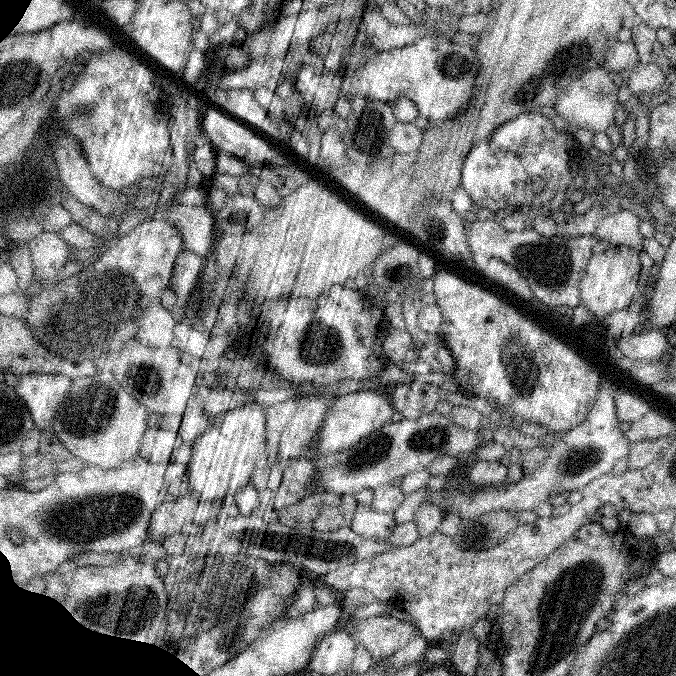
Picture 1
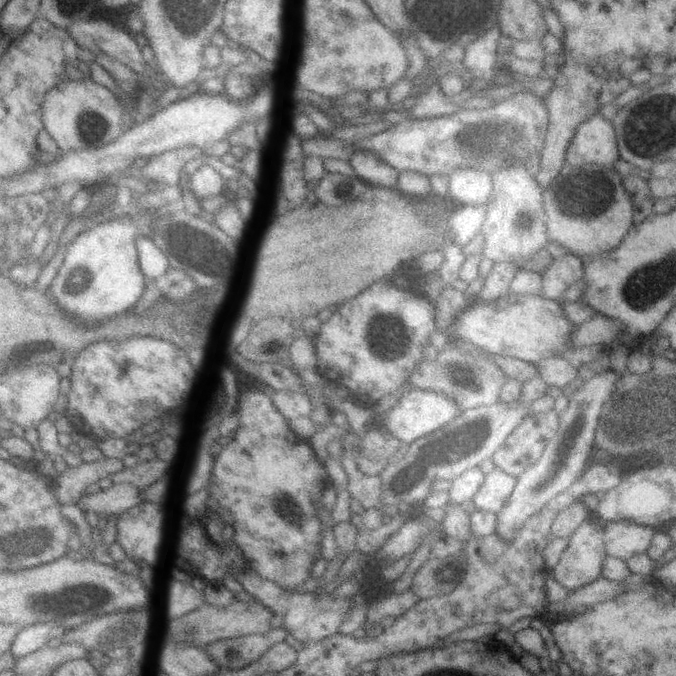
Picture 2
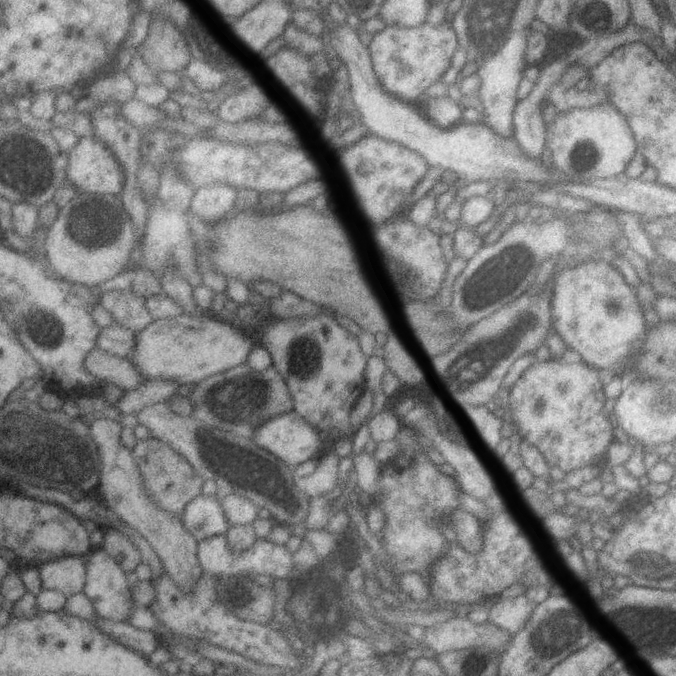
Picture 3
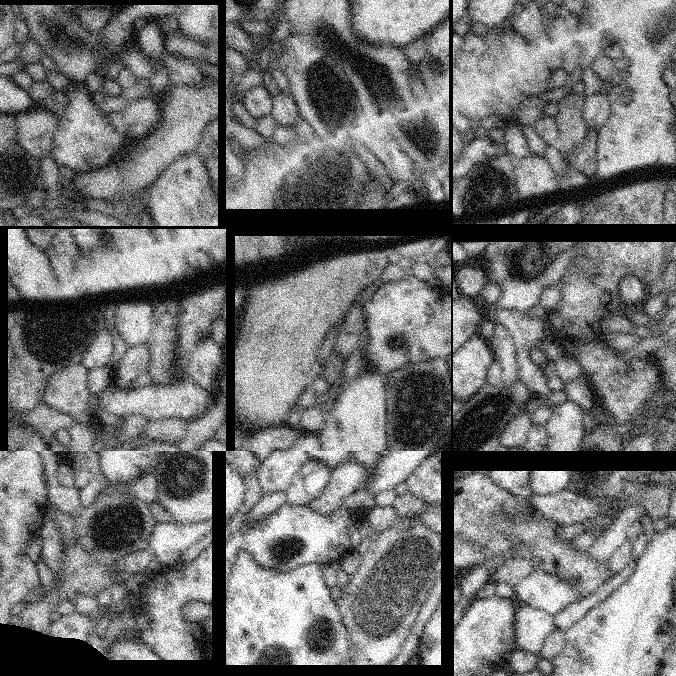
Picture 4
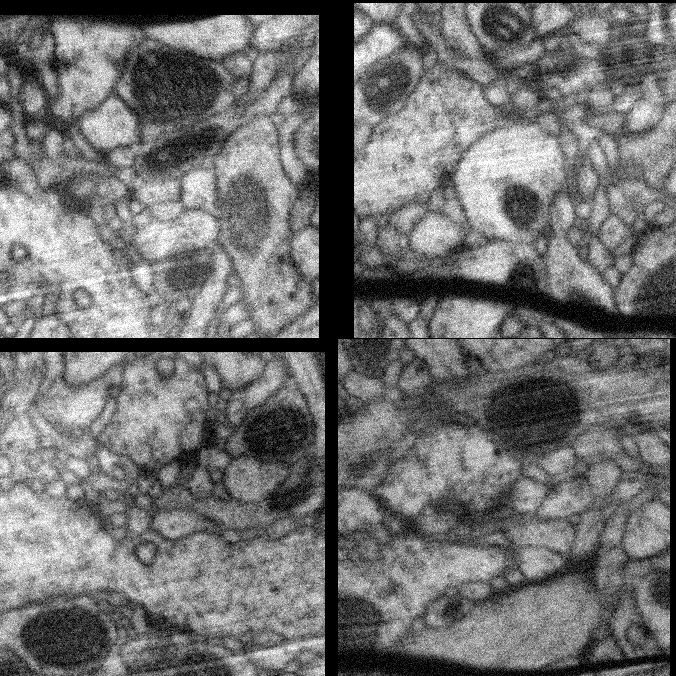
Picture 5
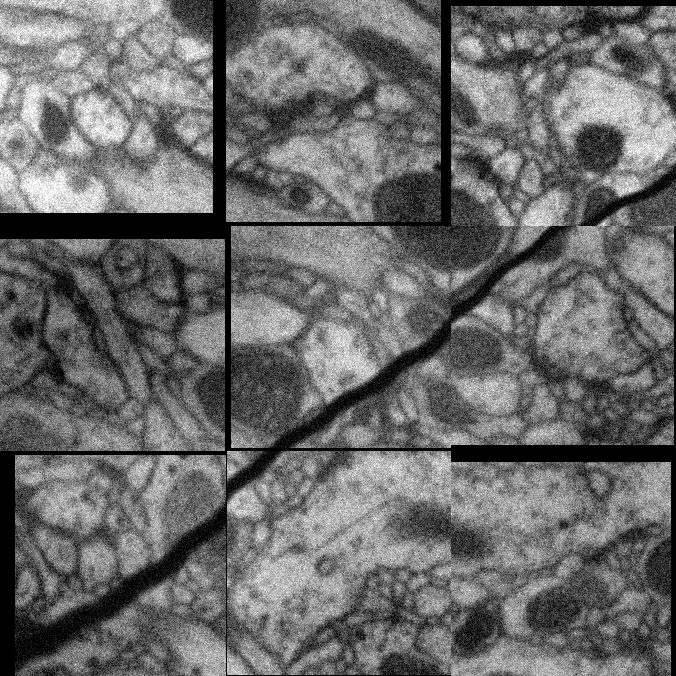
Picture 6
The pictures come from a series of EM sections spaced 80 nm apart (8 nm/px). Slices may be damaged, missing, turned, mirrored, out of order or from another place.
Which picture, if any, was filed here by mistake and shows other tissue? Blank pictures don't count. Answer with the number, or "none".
none

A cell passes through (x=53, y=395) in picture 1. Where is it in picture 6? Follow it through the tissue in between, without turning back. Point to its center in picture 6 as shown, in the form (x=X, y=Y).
(x=102, y=118)

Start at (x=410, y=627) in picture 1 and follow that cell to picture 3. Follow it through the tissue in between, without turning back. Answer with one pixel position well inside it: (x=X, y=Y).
(x=108, y=584)

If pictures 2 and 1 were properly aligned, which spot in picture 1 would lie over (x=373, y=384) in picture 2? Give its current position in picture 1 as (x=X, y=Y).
(x=366, y=364)

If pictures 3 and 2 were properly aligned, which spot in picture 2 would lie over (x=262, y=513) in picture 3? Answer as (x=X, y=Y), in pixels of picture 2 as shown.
(x=439, y=489)

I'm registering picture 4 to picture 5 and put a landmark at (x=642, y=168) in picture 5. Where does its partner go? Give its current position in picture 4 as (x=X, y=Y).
(x=182, y=140)

